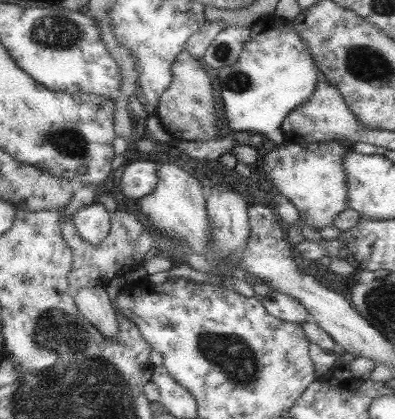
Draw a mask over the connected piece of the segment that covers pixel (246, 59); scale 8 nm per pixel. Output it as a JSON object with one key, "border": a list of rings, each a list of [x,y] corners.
{"border":[[[266,24],[246,38],[240,56],[234,64],[218,70],[220,80],[220,102],[224,134],[234,136],[236,132],[260,134],[268,146],[280,146],[284,118],[302,106],[318,86],[316,64],[308,52],[308,46],[300,40],[294,28],[270,28]]]}

